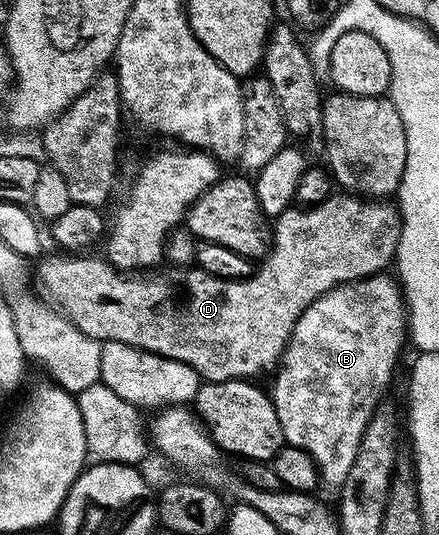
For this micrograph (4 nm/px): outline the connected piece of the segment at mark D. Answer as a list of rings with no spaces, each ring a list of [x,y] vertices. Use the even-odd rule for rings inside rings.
[[[331,193],[323,202],[313,206],[294,205],[288,207],[282,215],[276,216],[271,223],[271,246],[267,254],[260,260],[259,266],[254,270],[248,279],[220,279],[211,277],[211,273],[202,271],[200,267],[166,266],[166,271],[162,269],[154,270],[152,273],[126,273],[119,271],[109,264],[108,259],[98,257],[98,259],[85,259],[89,257],[74,257],[69,253],[56,253],[50,259],[42,258],[41,264],[35,267],[35,275],[41,278],[41,283],[45,286],[45,291],[51,298],[57,299],[56,306],[62,315],[65,315],[73,322],[79,330],[89,335],[93,339],[100,340],[101,343],[119,341],[123,345],[138,347],[144,351],[150,351],[156,355],[162,355],[175,361],[183,361],[183,365],[191,365],[195,373],[200,375],[205,381],[227,381],[228,379],[248,379],[252,380],[253,375],[261,375],[264,371],[272,372],[280,364],[281,357],[285,353],[285,347],[289,344],[289,338],[293,332],[293,327],[299,321],[299,317],[312,305],[319,297],[323,297],[331,289],[342,287],[345,283],[354,283],[360,279],[370,279],[373,275],[382,274],[386,270],[385,266],[394,262],[399,245],[399,233],[401,232],[401,213],[396,206],[389,201],[378,201],[368,197],[362,197],[352,193]]]

